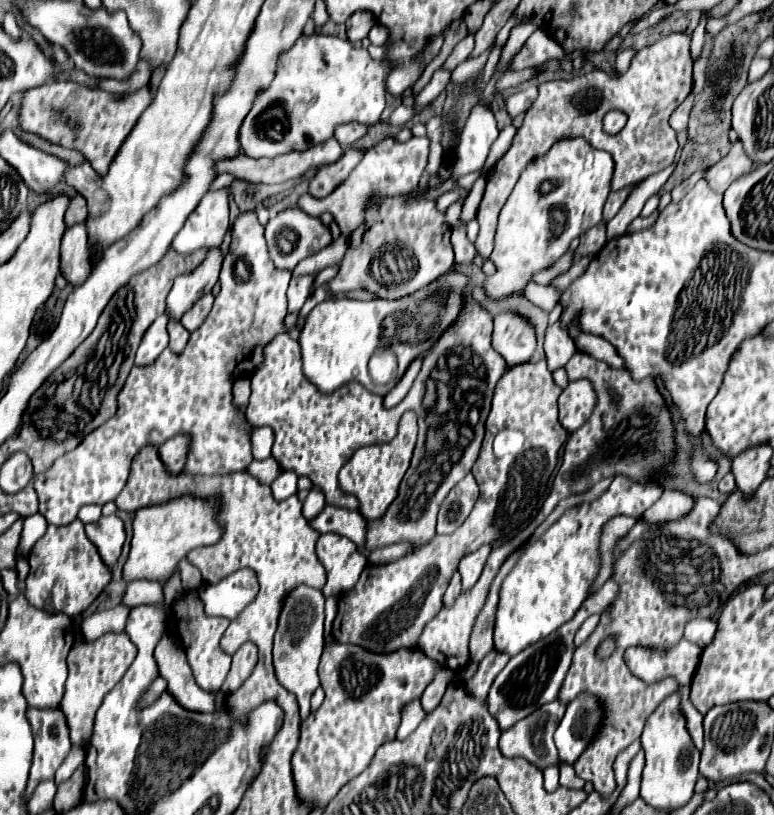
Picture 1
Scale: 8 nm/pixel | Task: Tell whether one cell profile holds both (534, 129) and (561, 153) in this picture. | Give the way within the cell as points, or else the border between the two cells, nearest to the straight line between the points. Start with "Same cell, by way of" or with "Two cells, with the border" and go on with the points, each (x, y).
Two cells, with the border (523, 172), (530, 163), (530, 160), (541, 156), (549, 151), (555, 143), (563, 139), (569, 139), (569, 137), (582, 137), (594, 148), (601, 150)

